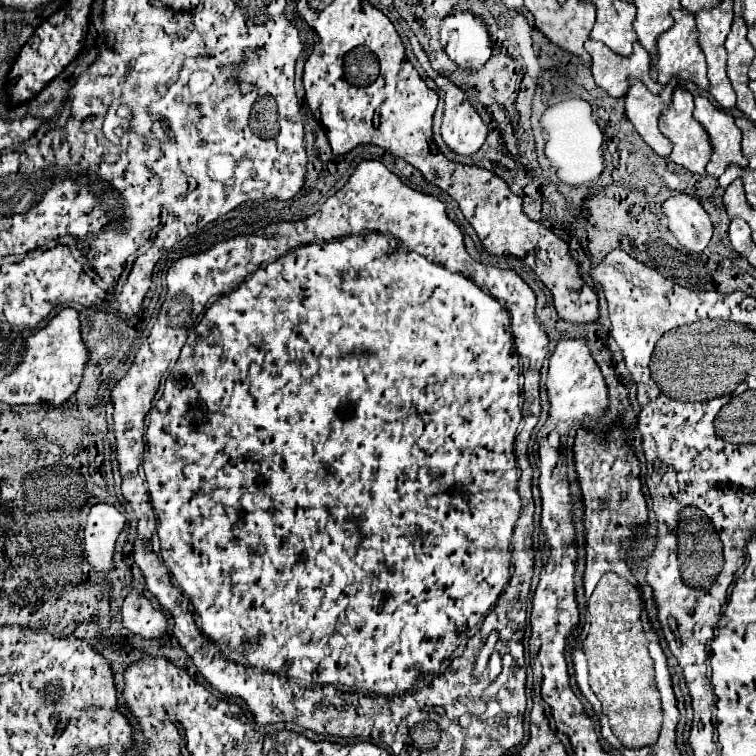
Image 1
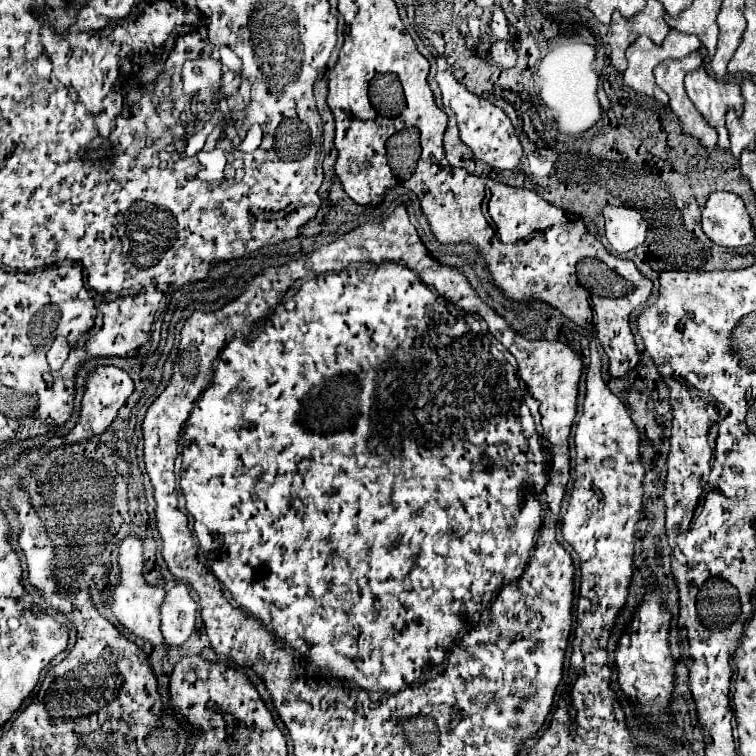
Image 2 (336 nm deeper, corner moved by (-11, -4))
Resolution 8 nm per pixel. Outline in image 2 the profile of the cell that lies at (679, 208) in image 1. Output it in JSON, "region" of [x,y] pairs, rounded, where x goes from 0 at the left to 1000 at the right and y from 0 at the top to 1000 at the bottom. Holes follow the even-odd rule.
{"region":[[[943,254],[930,272],[927,302],[951,325],[996,323],[999,307],[983,265],[970,254]]]}

